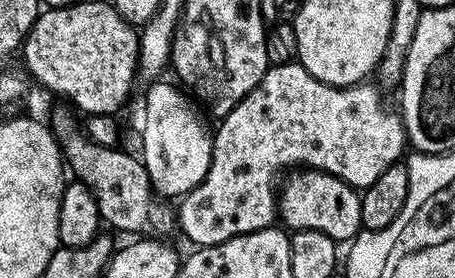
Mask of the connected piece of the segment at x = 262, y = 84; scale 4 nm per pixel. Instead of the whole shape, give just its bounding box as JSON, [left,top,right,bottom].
[178,61,408,248]

